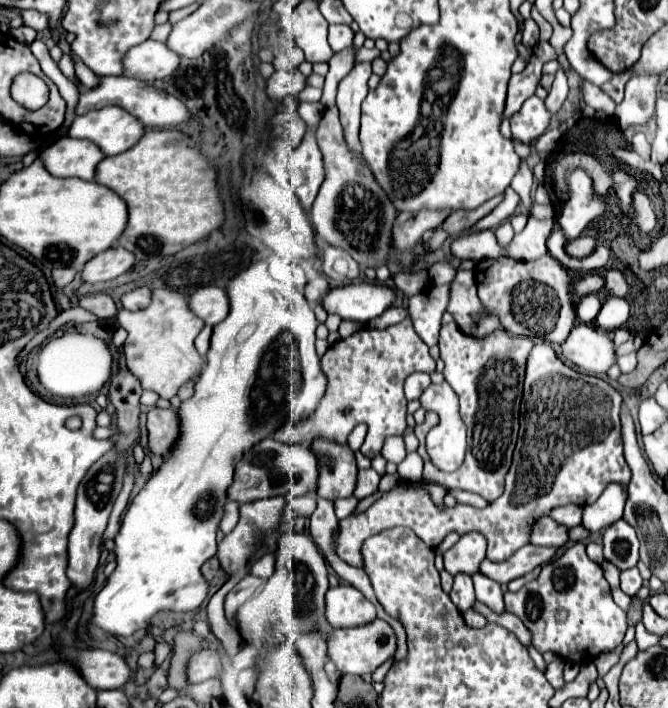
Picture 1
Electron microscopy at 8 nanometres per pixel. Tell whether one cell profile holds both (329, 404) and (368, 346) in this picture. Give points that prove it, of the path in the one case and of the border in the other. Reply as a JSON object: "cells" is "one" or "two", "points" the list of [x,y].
{"cells":"one","points":[[339,403],[351,378],[353,364],[358,352]]}

